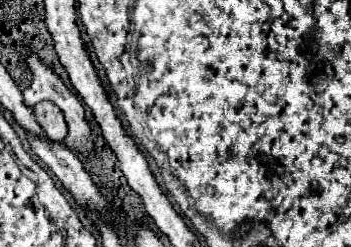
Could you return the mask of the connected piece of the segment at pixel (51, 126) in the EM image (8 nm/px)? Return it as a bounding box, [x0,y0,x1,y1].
[35,101,67,141]

